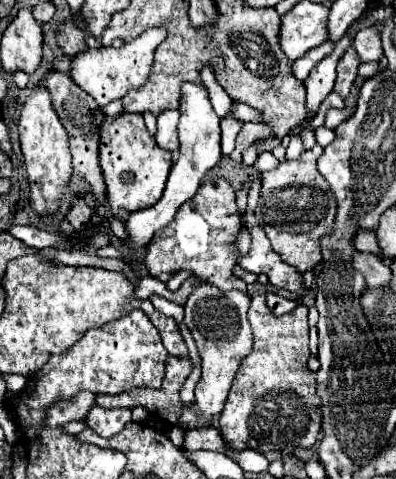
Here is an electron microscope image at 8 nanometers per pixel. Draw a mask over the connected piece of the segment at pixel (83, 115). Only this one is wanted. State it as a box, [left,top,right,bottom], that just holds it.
[43,72,105,202]

